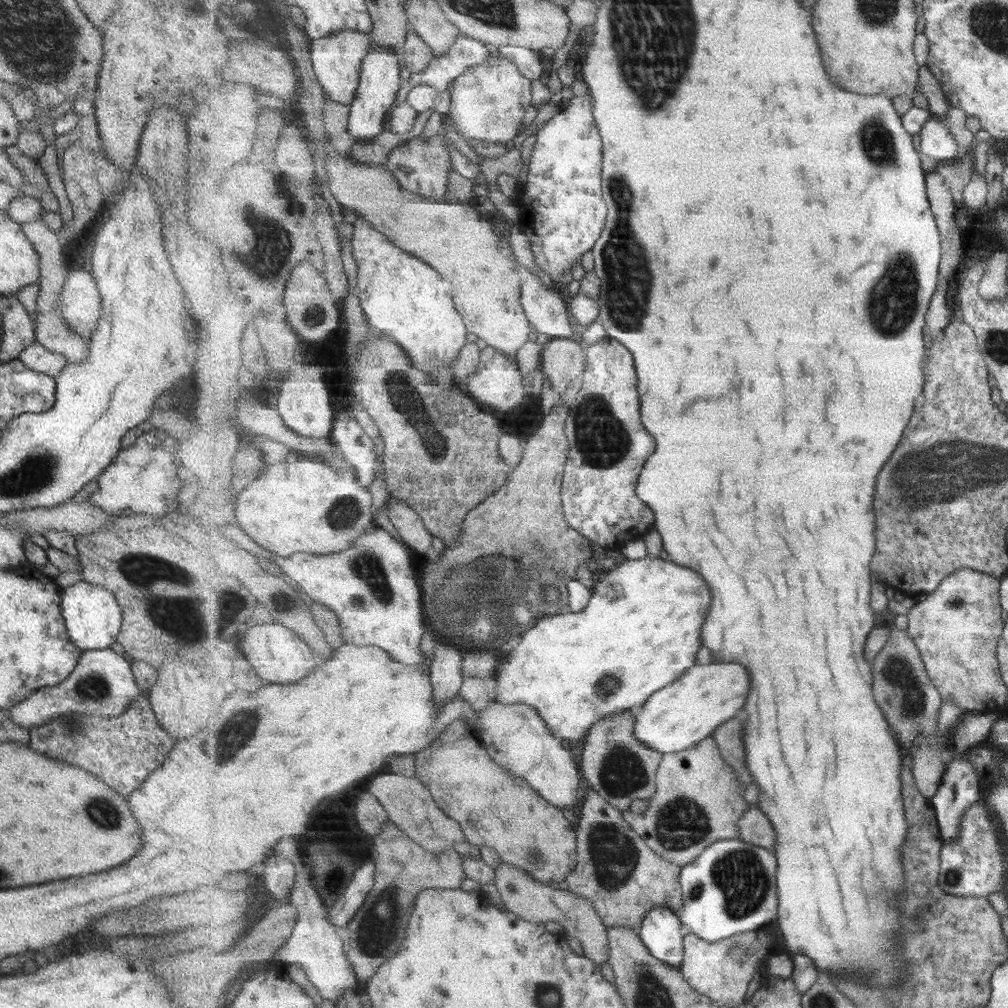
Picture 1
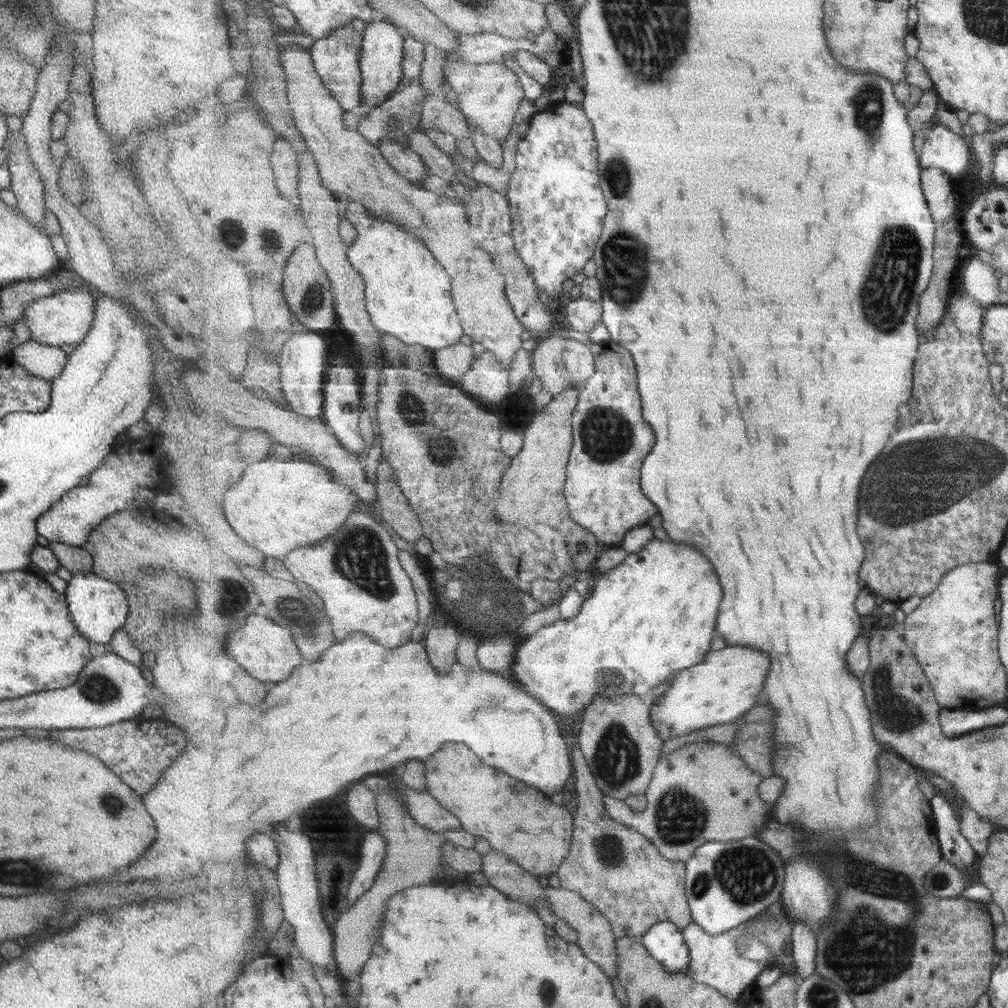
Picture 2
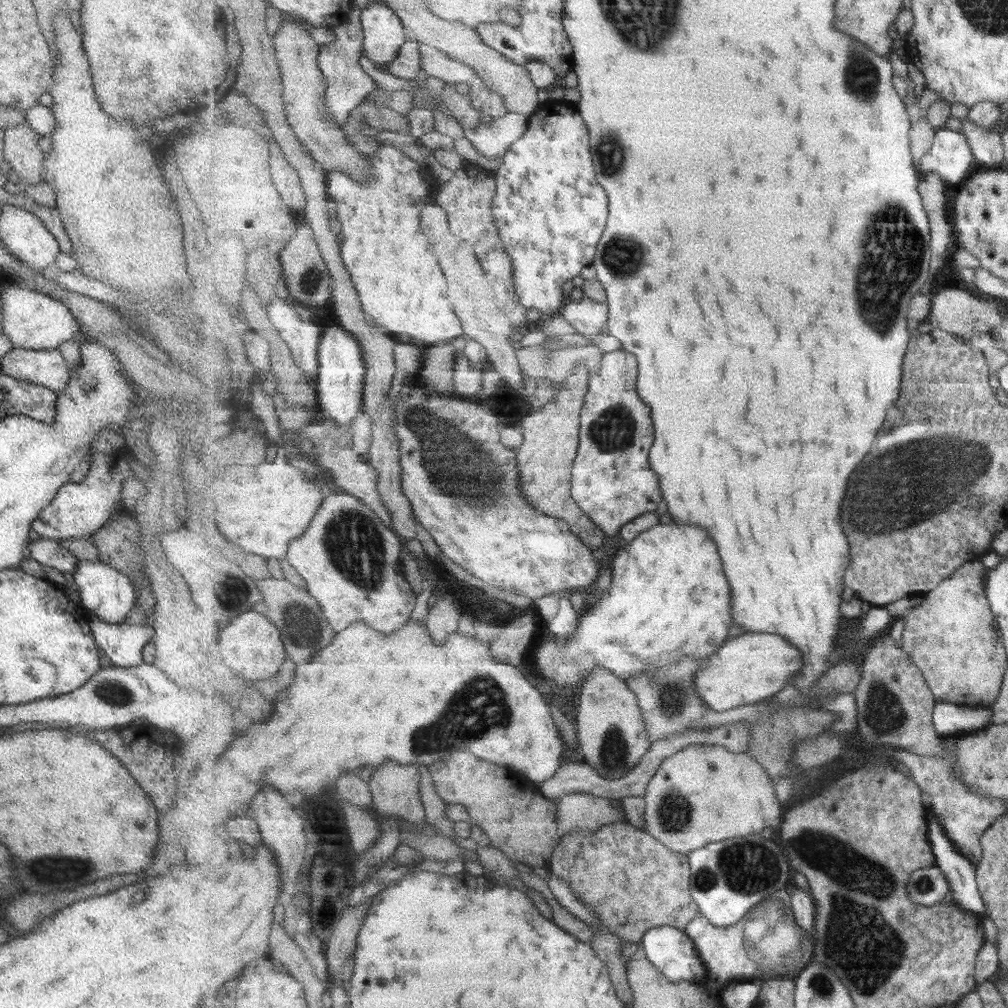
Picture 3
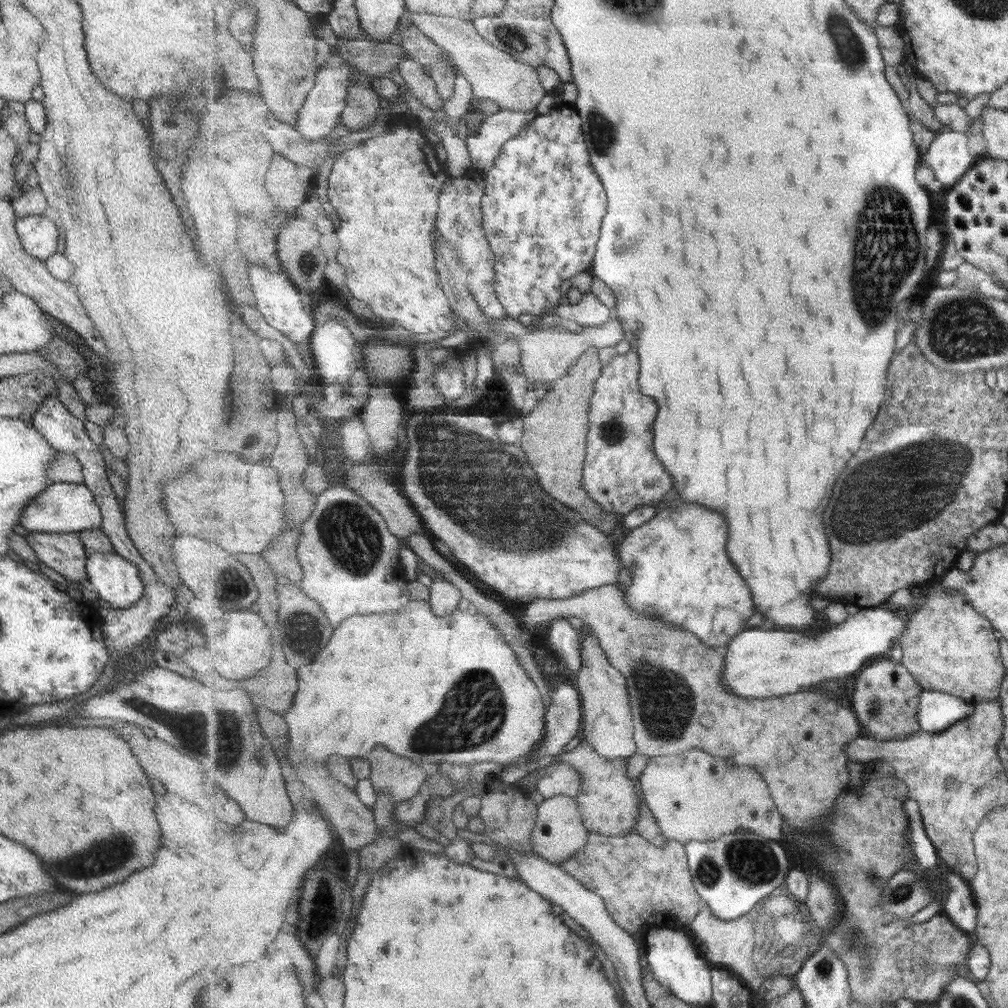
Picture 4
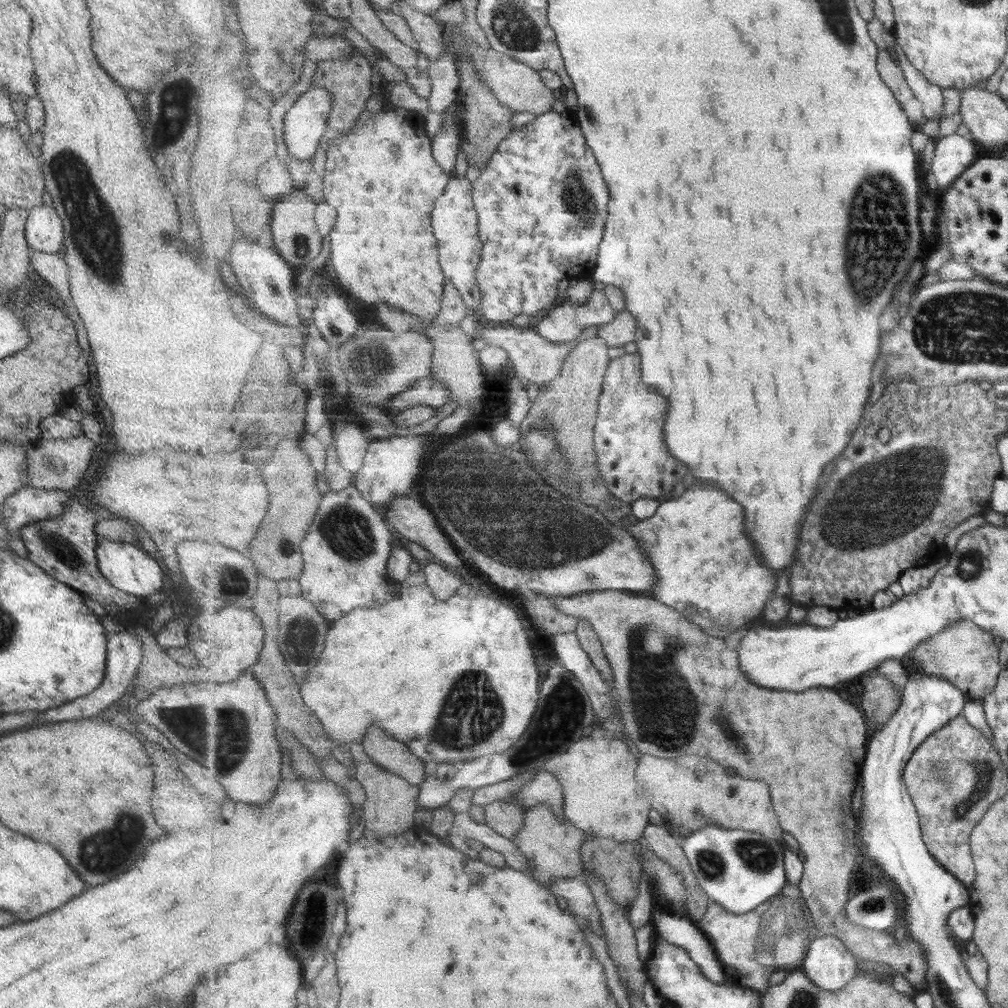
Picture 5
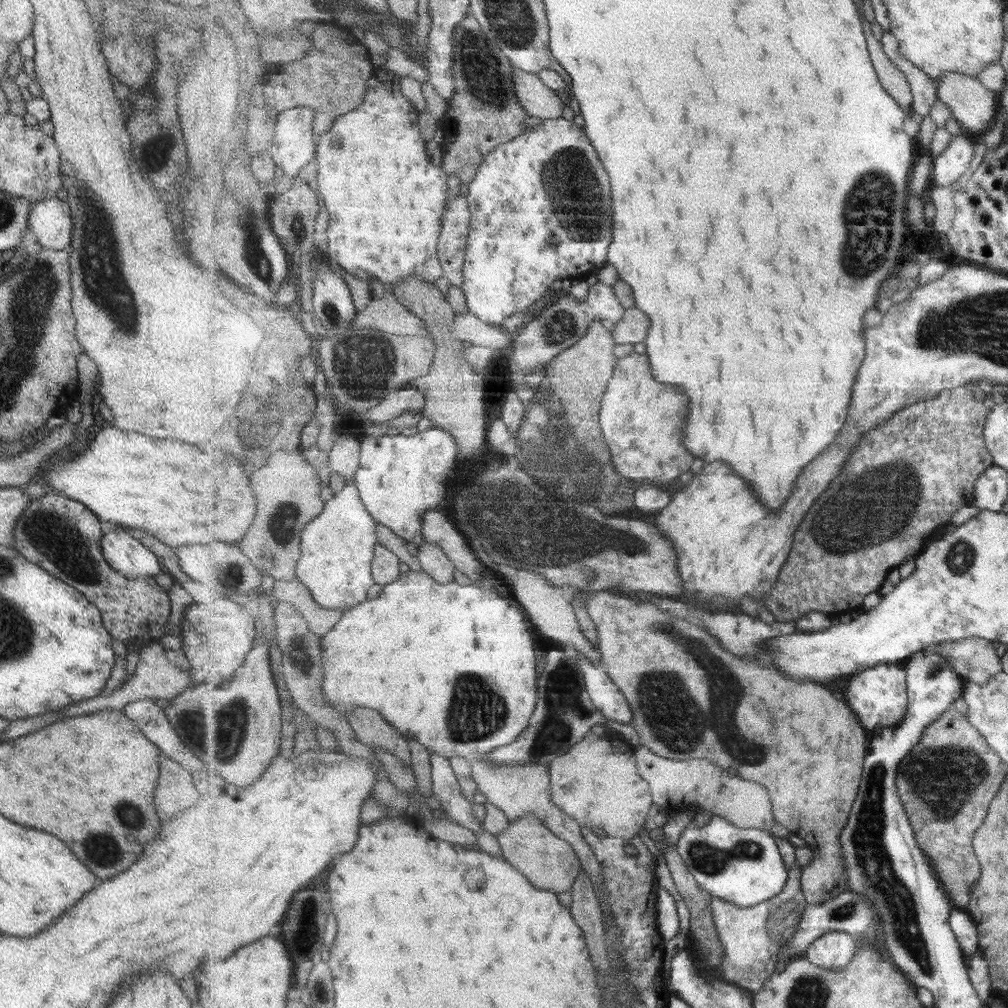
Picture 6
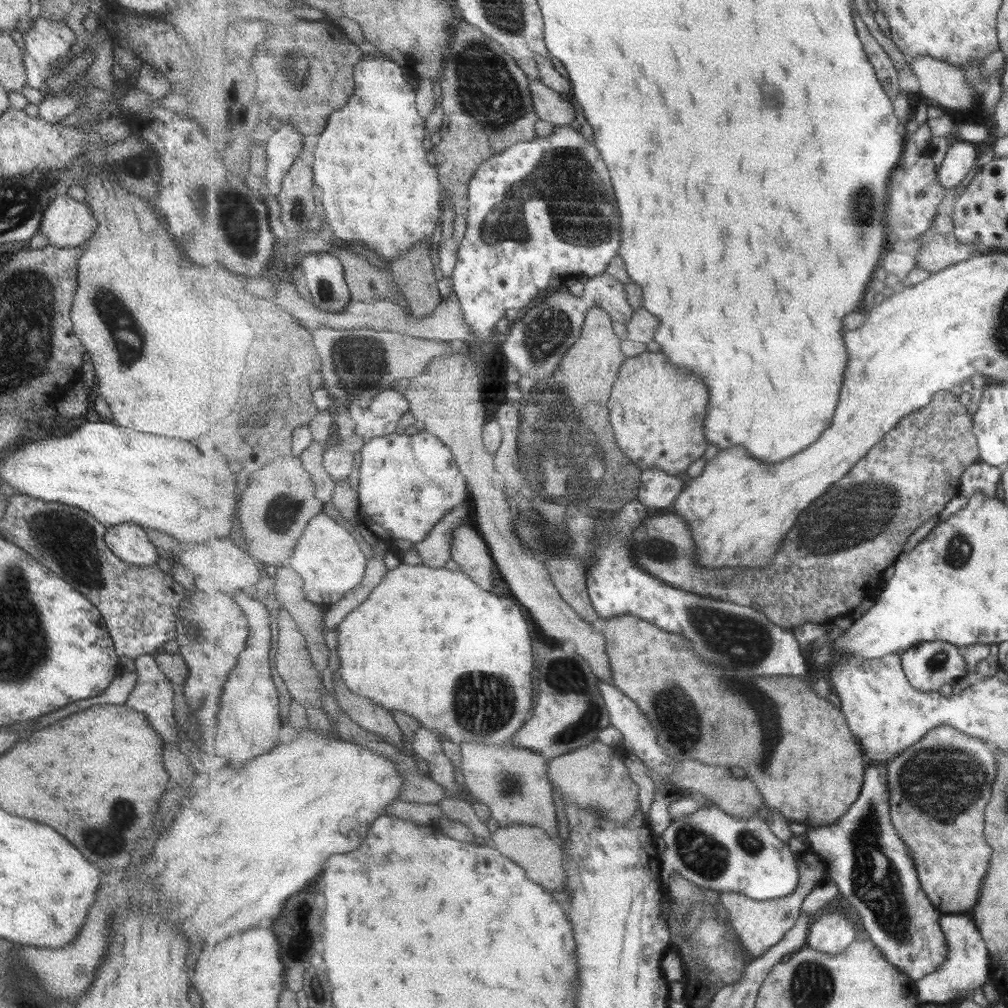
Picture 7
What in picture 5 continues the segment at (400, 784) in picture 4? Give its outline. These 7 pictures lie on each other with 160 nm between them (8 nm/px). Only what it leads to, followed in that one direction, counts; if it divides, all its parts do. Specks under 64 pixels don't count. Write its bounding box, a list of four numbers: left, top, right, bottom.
[362,724,425,786]

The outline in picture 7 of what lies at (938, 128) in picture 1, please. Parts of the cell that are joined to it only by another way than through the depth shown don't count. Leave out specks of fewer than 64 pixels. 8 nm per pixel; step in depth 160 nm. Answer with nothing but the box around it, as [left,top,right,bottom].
[939,141,978,189]

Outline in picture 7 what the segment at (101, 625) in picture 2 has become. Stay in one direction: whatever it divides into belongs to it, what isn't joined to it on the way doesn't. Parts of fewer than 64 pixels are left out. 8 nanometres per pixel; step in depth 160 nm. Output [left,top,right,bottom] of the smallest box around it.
[104,522,158,566]

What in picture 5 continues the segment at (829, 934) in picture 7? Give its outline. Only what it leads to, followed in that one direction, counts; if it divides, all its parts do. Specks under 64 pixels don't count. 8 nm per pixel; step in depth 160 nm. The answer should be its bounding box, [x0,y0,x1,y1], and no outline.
[799,935,859,990]

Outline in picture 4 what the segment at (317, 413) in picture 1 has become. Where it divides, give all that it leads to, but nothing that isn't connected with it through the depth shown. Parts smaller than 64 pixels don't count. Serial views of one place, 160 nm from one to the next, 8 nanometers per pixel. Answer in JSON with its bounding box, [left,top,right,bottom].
[248,262,316,344]

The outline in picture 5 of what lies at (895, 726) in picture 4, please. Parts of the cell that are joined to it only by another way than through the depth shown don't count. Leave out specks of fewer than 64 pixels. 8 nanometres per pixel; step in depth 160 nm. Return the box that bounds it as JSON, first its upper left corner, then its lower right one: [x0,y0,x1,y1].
[859,669,902,730]

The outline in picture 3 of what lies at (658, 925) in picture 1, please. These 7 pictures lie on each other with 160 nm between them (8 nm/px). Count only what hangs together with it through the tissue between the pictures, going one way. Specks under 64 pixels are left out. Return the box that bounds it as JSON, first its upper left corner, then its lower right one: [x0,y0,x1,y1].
[641,926,708,986]

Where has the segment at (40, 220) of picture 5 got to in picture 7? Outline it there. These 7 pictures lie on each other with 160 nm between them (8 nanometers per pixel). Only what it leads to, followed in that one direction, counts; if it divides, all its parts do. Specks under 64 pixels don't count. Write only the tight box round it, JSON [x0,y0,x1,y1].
[38,194,97,248]

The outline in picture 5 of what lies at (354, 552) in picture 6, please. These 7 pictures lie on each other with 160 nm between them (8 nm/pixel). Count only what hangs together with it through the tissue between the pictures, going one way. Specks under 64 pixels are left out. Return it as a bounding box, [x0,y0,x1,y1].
[299,484,396,622]

